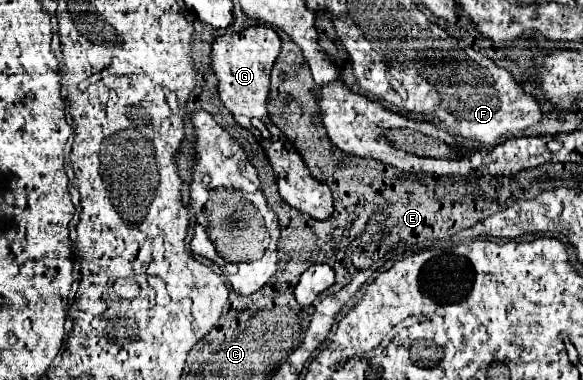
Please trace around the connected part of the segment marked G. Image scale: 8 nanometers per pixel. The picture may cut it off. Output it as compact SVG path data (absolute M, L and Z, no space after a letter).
M250 26L236 34L218 36L212 42L210 68L218 78L220 100L232 112L234 120L246 130L252 128L252 122L250 122L252 118L268 114L266 98L270 88L270 70L278 52L280 52L280 38L268 26Z

